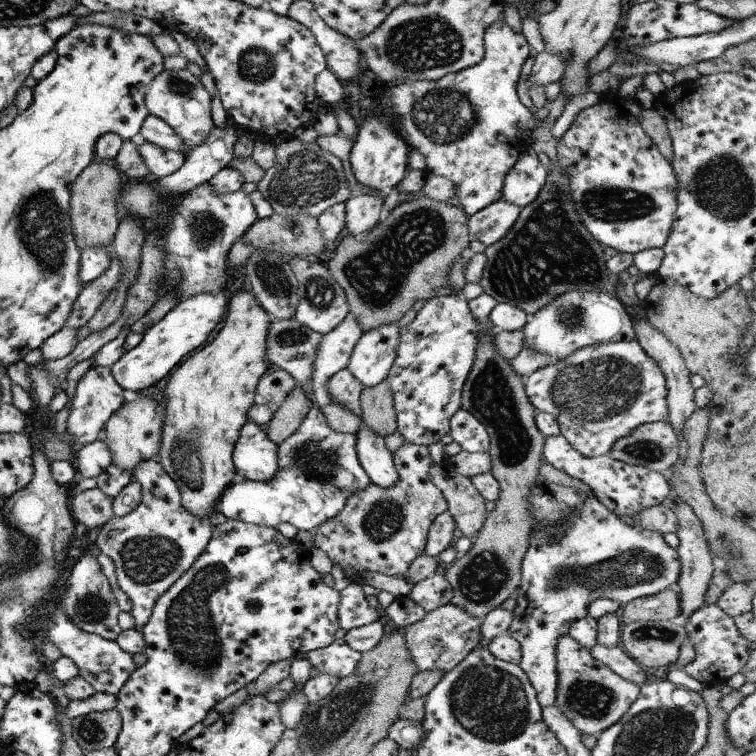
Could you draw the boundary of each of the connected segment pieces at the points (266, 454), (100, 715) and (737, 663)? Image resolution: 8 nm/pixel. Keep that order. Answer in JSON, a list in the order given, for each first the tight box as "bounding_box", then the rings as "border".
[{"bounding_box":[233,421,276,482],"border":[[[249,421],[241,429],[233,452],[236,473],[244,480],[265,482],[276,476],[276,446],[266,436],[266,425]]]},{"bounding_box":[71,709,122,753],"border":[[[116,709],[90,712],[71,720],[72,738],[85,753],[113,747],[121,727],[122,720]]]},{"bounding_box":[683,603,750,685],"border":[[[716,603],[704,605],[686,617],[685,630],[696,650],[696,658],[683,670],[702,685],[725,684],[732,676],[741,673],[750,658],[750,642],[738,632],[733,618]]]}]

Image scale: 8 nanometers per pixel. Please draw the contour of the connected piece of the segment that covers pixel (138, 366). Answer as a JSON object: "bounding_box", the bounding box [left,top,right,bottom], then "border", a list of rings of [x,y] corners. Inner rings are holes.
{"bounding_box":[112,291,228,393],"border":[[[224,291],[204,292],[190,296],[186,300],[178,300],[176,306],[158,322],[143,333],[140,344],[124,353],[124,356],[112,367],[113,378],[123,390],[140,393],[160,382],[171,374],[181,363],[182,358],[204,342],[208,342],[214,328],[221,326],[222,316],[228,309],[228,297]]]}

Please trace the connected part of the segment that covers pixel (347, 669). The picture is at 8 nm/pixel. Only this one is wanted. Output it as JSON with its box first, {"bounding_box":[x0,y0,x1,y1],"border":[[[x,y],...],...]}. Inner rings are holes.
{"bounding_box":[306,638,361,679],"border":[[[338,638],[328,647],[314,650],[306,657],[314,673],[321,672],[342,679],[354,673],[361,660],[361,653],[349,648],[344,639]]]}

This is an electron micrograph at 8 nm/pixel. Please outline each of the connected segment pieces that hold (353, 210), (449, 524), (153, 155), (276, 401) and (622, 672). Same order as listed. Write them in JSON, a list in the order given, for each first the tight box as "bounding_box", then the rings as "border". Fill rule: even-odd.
[{"bounding_box":[345,193,383,236],"border":[[[377,193],[353,194],[345,203],[348,234],[358,236],[378,225],[383,203]]]},{"bounding_box":[424,511,457,559],"border":[[[445,511],[432,522],[428,537],[426,538],[424,554],[430,556],[430,558],[438,559],[444,550],[447,550],[454,544],[457,535],[456,522],[454,522],[452,516]]]},{"bounding_box":[138,142,185,180],"border":[[[144,142],[138,146],[140,155],[148,171],[151,173],[151,178],[160,180],[166,176],[176,173],[185,162],[185,155],[180,152],[174,152],[174,150],[163,150],[162,148]]]},{"bounding_box":[256,367,297,408],"border":[[[271,367],[260,378],[256,390],[271,407],[278,408],[284,403],[286,396],[290,394],[294,386],[297,386],[296,380],[288,372]]]},{"bounding_box":[591,643,649,687],"border":[[[597,643],[591,649],[591,654],[598,662],[606,664],[612,672],[630,683],[642,687],[649,680],[644,668],[629,658],[621,646],[606,647]]]}]

